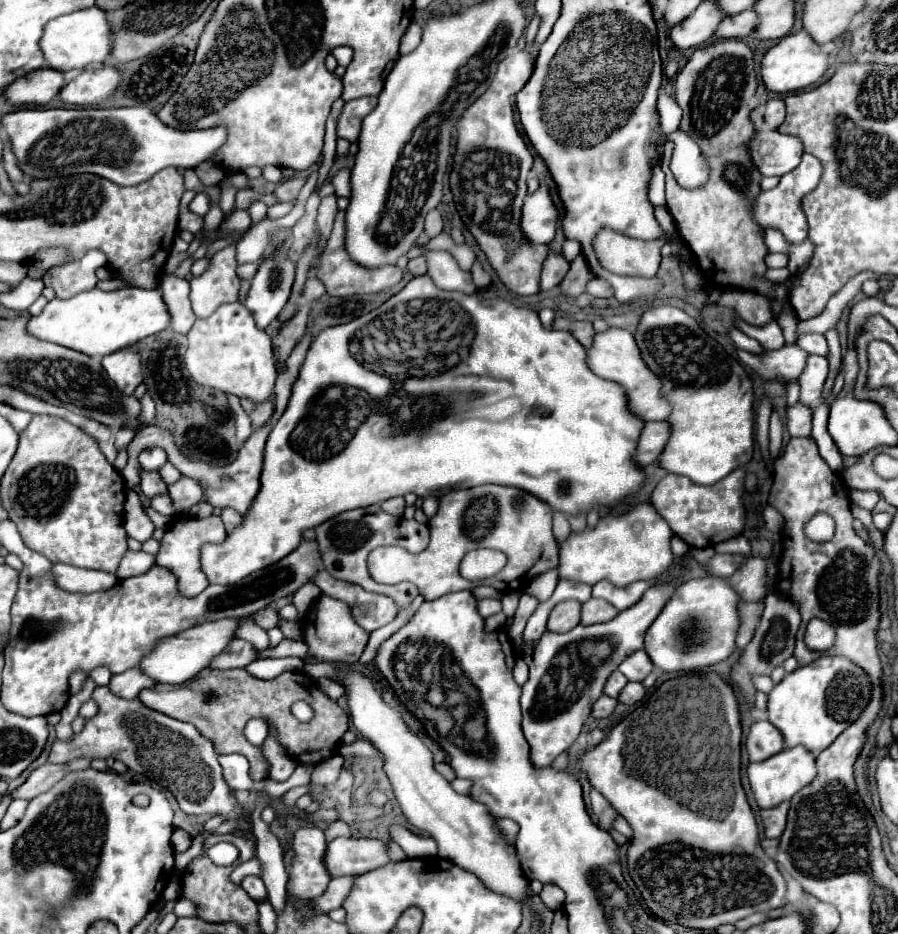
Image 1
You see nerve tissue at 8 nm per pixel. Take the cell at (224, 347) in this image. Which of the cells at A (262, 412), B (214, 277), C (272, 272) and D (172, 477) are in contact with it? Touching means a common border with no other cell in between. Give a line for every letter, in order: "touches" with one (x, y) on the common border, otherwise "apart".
A: touches (254, 400)
B: touches (216, 309)
C: touches (252, 317)
D: apart

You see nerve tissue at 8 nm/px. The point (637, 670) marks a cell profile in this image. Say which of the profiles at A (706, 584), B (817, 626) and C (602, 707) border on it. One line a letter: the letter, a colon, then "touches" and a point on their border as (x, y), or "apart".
A: touches (649, 658)
B: apart
C: apart

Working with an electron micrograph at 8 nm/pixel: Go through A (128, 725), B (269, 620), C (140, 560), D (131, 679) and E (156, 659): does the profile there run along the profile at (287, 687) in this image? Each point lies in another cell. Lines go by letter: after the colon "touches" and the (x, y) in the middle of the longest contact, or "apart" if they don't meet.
A: touches (180, 720)
B: apart
C: apart
D: touches (145, 688)
E: touches (183, 682)

